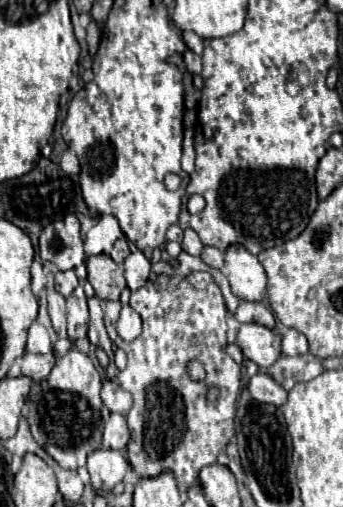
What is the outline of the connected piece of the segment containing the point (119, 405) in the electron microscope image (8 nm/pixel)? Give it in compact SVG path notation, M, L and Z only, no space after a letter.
M105 381L103 389L101 389L101 399L105 403L105 407L113 413L121 413L127 415L131 405L133 405L133 397L131 393L127 393L125 389L121 389L117 383L113 381Z

